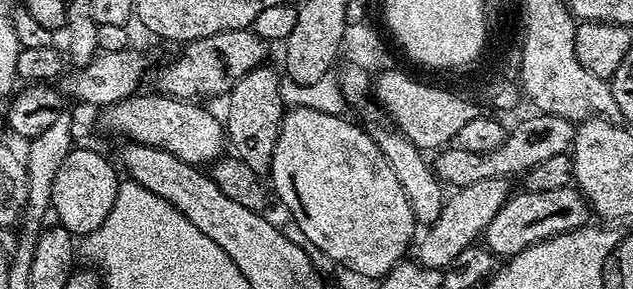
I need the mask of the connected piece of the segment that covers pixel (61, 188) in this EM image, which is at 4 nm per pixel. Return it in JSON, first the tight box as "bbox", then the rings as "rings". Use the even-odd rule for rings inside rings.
{"bbox":[50,146,120,236],"rings":[[[81,146],[71,148],[68,158],[60,162],[60,170],[56,170],[56,178],[52,182],[50,208],[53,215],[54,212],[58,215],[57,223],[66,228],[71,236],[86,236],[96,231],[104,218],[108,218],[108,210],[112,210],[112,202],[116,202],[120,183],[120,172],[115,168],[100,153]]]}

